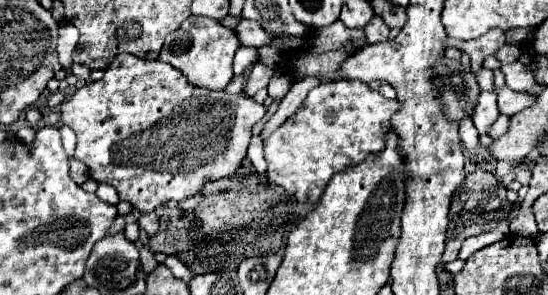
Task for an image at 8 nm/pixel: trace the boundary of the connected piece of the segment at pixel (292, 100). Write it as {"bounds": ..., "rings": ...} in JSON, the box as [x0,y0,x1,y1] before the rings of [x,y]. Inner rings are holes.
{"bounds":[263,75,321,139],"rings":[[[307,75],[307,77],[303,77],[301,81],[295,81],[293,87],[289,89],[289,93],[283,97],[283,101],[281,101],[279,109],[275,111],[275,115],[265,123],[265,127],[263,127],[263,139],[269,137],[271,131],[275,131],[295,109],[299,109],[301,103],[305,101],[309,89],[317,87],[319,83],[321,83],[321,79],[319,79],[319,77],[313,77],[313,75]]]}

